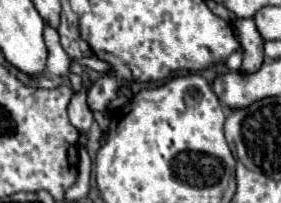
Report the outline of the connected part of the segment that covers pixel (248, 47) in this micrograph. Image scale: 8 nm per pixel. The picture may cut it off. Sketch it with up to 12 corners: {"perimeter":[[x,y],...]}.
{"perimeter":[[238,18],[234,32],[244,46],[242,72],[264,62],[262,38],[254,20]]}

